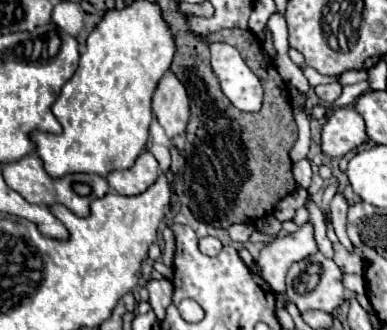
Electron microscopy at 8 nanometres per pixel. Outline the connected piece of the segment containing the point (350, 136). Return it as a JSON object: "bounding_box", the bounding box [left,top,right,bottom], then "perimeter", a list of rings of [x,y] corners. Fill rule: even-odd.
{"bounding_box":[320,106,364,158],"perimeter":[[[352,106],[336,108],[322,126],[320,148],[330,158],[342,158],[344,154],[358,148],[364,142],[364,120]]]}

